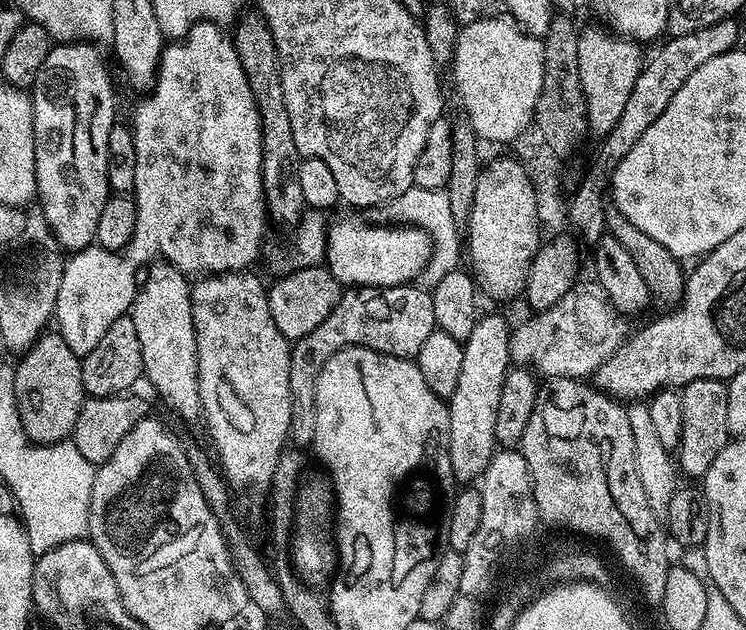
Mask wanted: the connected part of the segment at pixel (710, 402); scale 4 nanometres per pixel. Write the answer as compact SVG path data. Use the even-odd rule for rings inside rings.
M698 378L679 389L682 410L680 411L678 468L683 475L685 472L688 476L702 478L706 474L706 470L710 470L710 462L714 462L714 458L718 458L718 454L727 446L730 439L727 430L727 390L728 385L725 381L715 380L714 378Z

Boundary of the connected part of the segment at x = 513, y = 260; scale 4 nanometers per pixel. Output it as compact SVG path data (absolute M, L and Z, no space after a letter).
M515 158L492 160L480 169L477 189L474 191L473 208L466 218L468 224L468 260L472 263L471 275L477 289L492 300L512 300L523 293L528 285L530 266L536 257L536 251L542 243L542 225L538 216L536 190L531 177Z

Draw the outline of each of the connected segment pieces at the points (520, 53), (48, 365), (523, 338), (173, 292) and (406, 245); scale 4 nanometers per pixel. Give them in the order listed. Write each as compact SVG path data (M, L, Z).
M508 18L471 20L457 34L454 57L456 64L456 92L464 107L466 121L481 141L493 140L496 144L511 145L524 131L533 127L538 94L542 94L544 73L543 39L528 35Z
M45 330L37 336L28 351L15 361L14 394L18 398L18 414L29 440L34 444L59 444L67 441L76 429L78 414L86 399L80 377L81 357L66 346L55 330Z
M591 283L573 284L554 306L511 329L509 358L513 365L527 366L544 378L569 376L579 380L591 377L602 362L609 360L624 345L630 336L629 321L617 313L600 283Z
M156 262L147 269L146 275L143 277L142 283L139 285L138 291L134 299L132 299L132 306L130 309L130 315L134 326L138 333L138 342L142 346L142 362L144 363L144 376L146 380L152 383L152 388L181 416L184 420L196 420L201 419L202 413L200 411L200 395L198 394L198 358L196 357L196 331L194 330L194 322L192 321L192 297L190 295L190 280L184 273L179 272L176 268L173 268L171 264L167 262Z
M340 220L329 227L322 256L326 267L341 286L353 288L393 288L399 284L411 285L432 260L434 245L431 236L422 228L367 224L364 220Z

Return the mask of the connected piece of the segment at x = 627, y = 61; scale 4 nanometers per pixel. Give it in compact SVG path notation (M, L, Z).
M607 27L579 29L578 38L578 74L582 78L582 90L586 98L588 126L600 138L605 137L622 118L622 110L634 90L634 82L640 76L642 59L641 45L635 40L627 39Z

